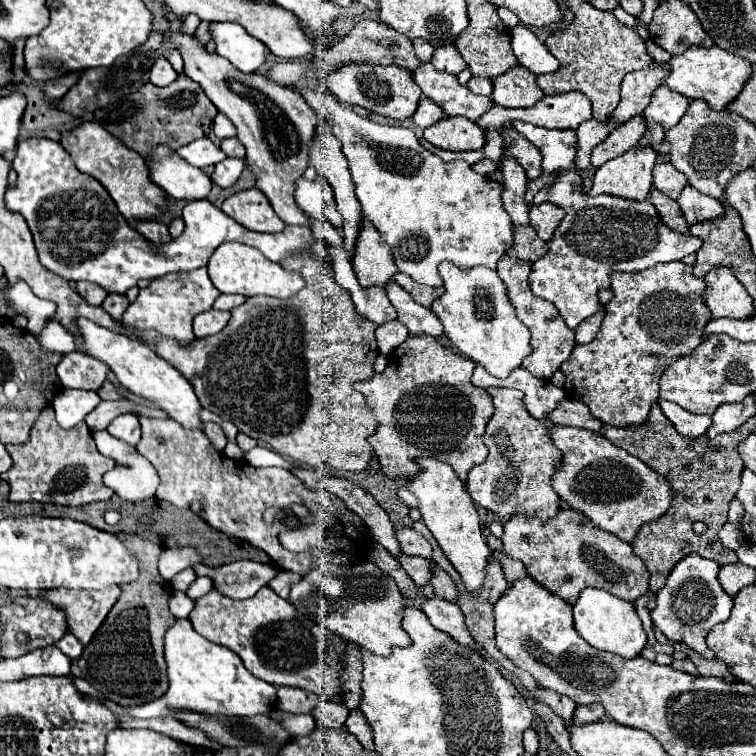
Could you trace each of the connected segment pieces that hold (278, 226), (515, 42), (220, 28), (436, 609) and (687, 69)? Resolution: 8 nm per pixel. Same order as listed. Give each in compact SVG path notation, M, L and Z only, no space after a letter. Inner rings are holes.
M257 188L229 196L221 210L253 232L281 232L285 228L283 220L273 212L269 200Z
M523 24L511 28L511 38L511 46L519 64L529 68L533 74L549 74L559 68L559 62L549 48Z
M215 22L211 24L211 36L217 44L217 54L227 58L237 70L251 74L265 64L265 44L249 36L243 26L231 22Z
M433 596L429 600L423 602L421 610L427 614L427 618L431 620L431 624L443 632L447 632L451 638L455 638L459 644L469 646L473 650L477 650L475 640L469 636L467 626L465 626L465 616L461 612L461 608L455 602L443 600L439 596Z
M691 46L683 54L673 56L669 64L671 64L671 74L665 80L665 84L671 90L687 96L689 100L695 100L695 98L705 100L717 112L725 110L727 104L739 96L739 92L743 90L745 82L751 76L751 66L753 66L747 58L733 56L731 52L725 52L719 46L713 46L713 48Z

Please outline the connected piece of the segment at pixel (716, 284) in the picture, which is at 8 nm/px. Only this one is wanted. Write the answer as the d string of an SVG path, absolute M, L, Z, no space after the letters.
M725 266L713 268L705 276L707 290L703 294L705 304L709 304L713 318L749 318L755 314L751 296L743 288L739 280L735 280L733 272Z

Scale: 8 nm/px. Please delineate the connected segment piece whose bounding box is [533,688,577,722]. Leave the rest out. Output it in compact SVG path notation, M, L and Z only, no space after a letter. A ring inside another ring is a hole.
M537 688L537 690L533 690L533 698L535 698L537 702L547 704L547 706L549 706L557 716L561 716L565 722L569 722L569 720L573 718L573 712L575 712L575 708L577 708L577 704L575 704L571 698L561 696L561 694L557 694L557 692L549 690L549 688Z

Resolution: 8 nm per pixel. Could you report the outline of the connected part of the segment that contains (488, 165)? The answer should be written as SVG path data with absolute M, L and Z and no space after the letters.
M481 160L477 164L471 166L477 174L483 174L483 176L491 176L497 168L499 168L499 162L493 162L493 160Z

